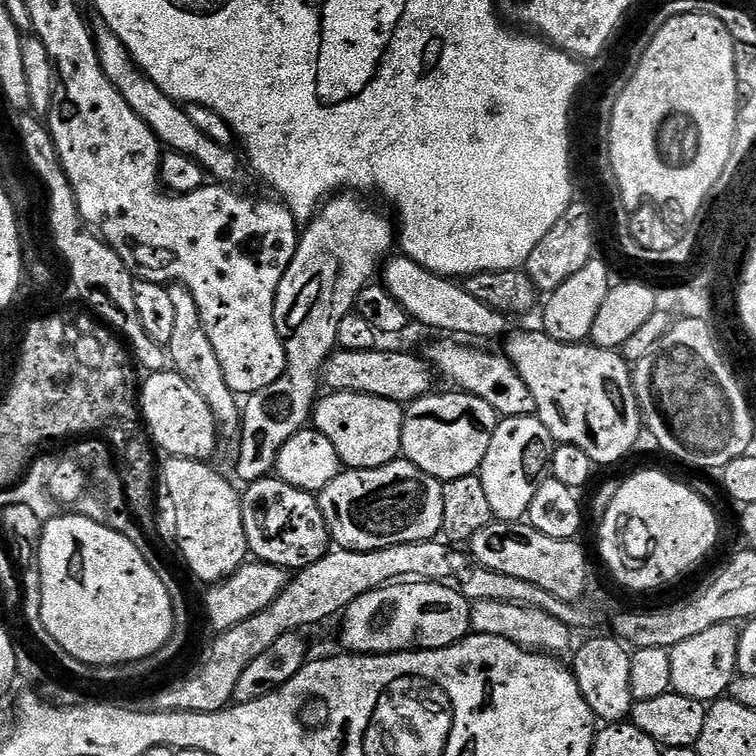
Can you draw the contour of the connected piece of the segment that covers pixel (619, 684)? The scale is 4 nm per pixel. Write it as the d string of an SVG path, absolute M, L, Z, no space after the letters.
M596 636L593 640L586 641L577 650L576 657L570 660L570 667L578 682L578 690L582 690L582 698L586 698L597 721L605 725L627 721L632 715L634 703L630 690L632 652L619 639L608 636Z

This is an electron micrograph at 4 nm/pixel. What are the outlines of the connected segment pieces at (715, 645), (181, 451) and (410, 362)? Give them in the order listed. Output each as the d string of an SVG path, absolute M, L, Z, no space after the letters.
M735 623L710 626L710 630L702 630L702 634L686 638L686 642L678 642L678 646L670 649L671 691L705 702L721 699L738 674L736 663L739 645L740 632Z
M175 370L154 372L147 379L139 389L138 399L151 443L159 451L161 448L168 452L164 454L169 457L211 461L216 452L218 425L206 398L202 398L202 394L198 394L198 390L194 390L194 386Z
M377 346L370 350L346 350L340 348L329 356L322 369L322 380L332 392L353 392L374 398L386 398L395 404L407 406L433 391L434 372L423 359L408 352L383 352Z

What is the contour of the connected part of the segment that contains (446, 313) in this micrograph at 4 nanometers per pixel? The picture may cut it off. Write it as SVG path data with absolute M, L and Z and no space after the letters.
M403 254L389 255L388 259L383 262L382 286L394 298L394 302L398 302L398 306L402 306L402 310L406 310L409 318L415 323L417 320L418 323L425 324L428 328L437 328L440 331L437 333L451 334L456 338L477 336L480 340L492 340L495 336L503 337L509 331L510 320L504 313L486 306L484 302L478 302L478 298L474 298L474 294L467 292L455 279L434 274L430 270L426 270L426 266L418 266L418 262L414 262Z

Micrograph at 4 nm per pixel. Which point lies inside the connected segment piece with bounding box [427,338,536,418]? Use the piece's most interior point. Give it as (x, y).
(493, 378)

